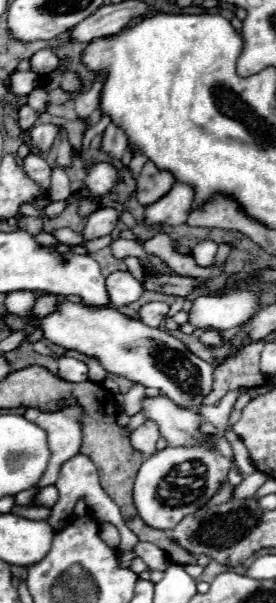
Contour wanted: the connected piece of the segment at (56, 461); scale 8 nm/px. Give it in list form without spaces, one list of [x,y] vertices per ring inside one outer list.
[[[72,398],[64,402],[64,408],[58,412],[42,412],[38,408],[28,408],[24,412],[24,418],[38,424],[48,434],[48,446],[50,446],[50,462],[40,478],[38,486],[54,484],[58,478],[58,472],[66,460],[76,456],[80,452],[82,444],[82,430],[80,430],[80,414],[82,408],[76,406]]]

